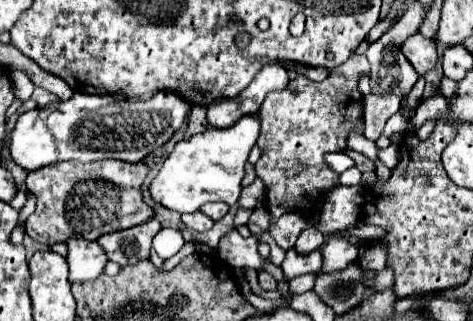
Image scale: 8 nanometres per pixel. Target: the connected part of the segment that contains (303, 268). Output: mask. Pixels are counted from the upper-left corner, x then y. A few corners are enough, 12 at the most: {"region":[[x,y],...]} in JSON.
{"region":[[289,249],[281,269],[287,279],[317,273],[321,249],[301,255]]}

